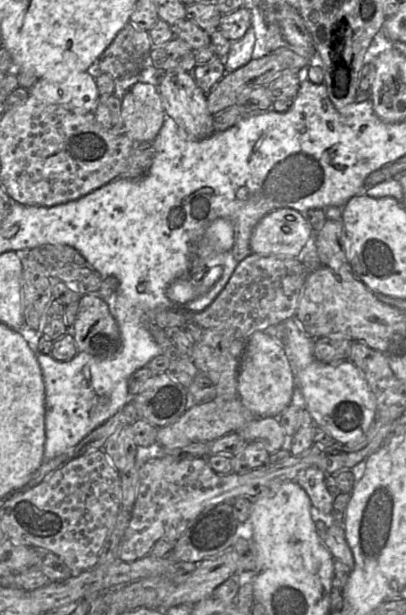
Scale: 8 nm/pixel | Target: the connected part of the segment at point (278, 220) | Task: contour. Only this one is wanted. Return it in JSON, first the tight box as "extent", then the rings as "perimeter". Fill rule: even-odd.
{"extent":[250,208,313,258],"perimeter":[[[280,208],[258,222],[250,238],[250,248],[255,254],[297,258],[313,235],[300,212]]]}

